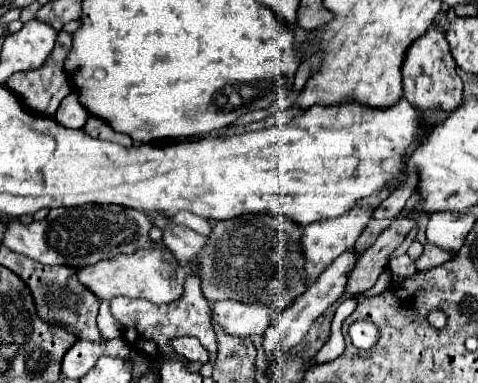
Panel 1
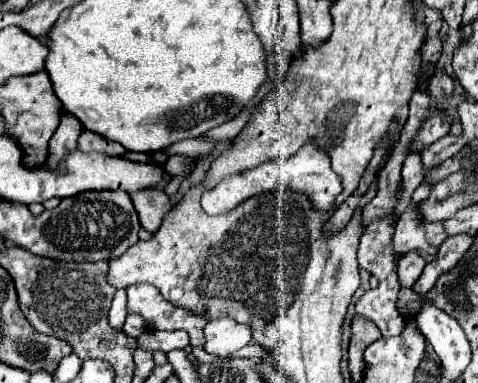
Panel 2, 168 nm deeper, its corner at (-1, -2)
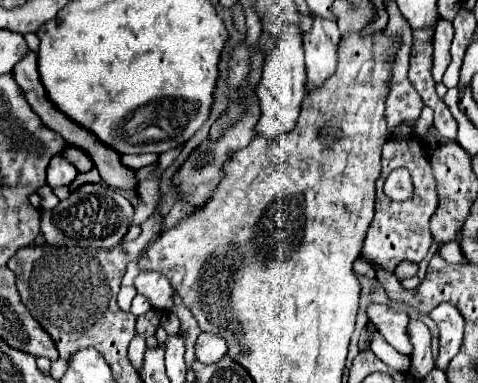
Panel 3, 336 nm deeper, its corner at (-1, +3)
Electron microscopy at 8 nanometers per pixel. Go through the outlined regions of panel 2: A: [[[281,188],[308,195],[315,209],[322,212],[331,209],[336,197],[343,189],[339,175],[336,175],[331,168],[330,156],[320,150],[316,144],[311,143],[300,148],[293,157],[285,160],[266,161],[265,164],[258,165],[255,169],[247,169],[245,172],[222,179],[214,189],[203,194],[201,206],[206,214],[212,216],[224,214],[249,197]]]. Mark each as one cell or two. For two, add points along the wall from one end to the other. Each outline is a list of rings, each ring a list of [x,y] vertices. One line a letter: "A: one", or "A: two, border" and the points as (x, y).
A: one

